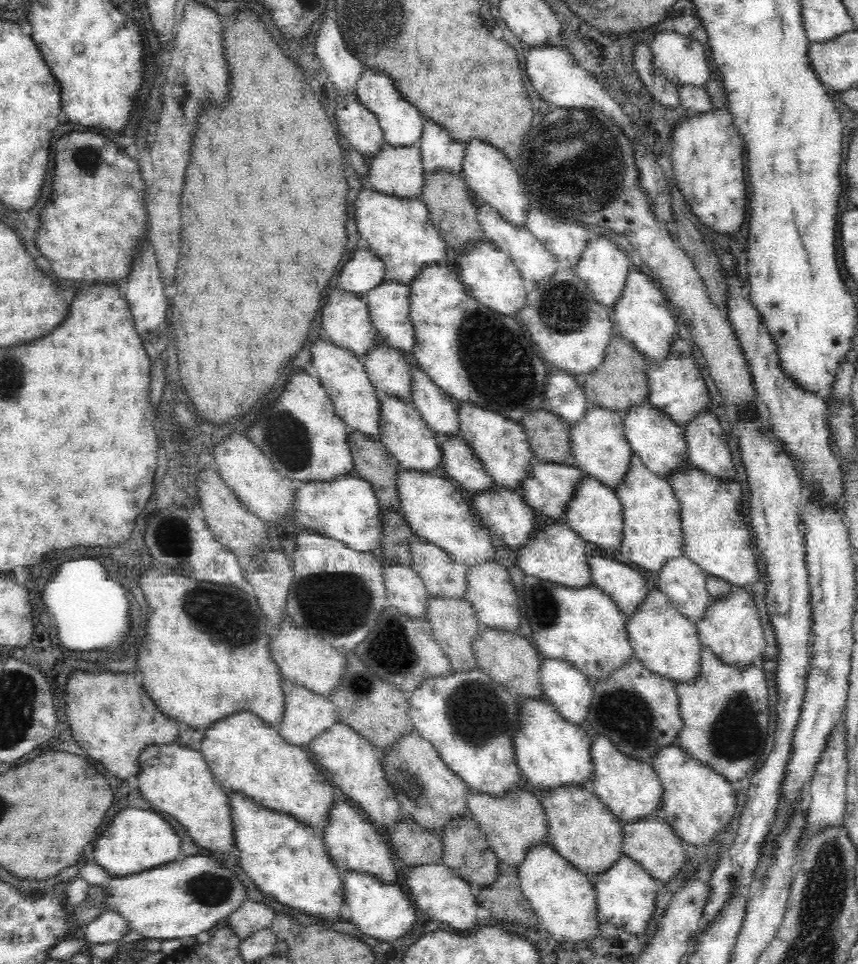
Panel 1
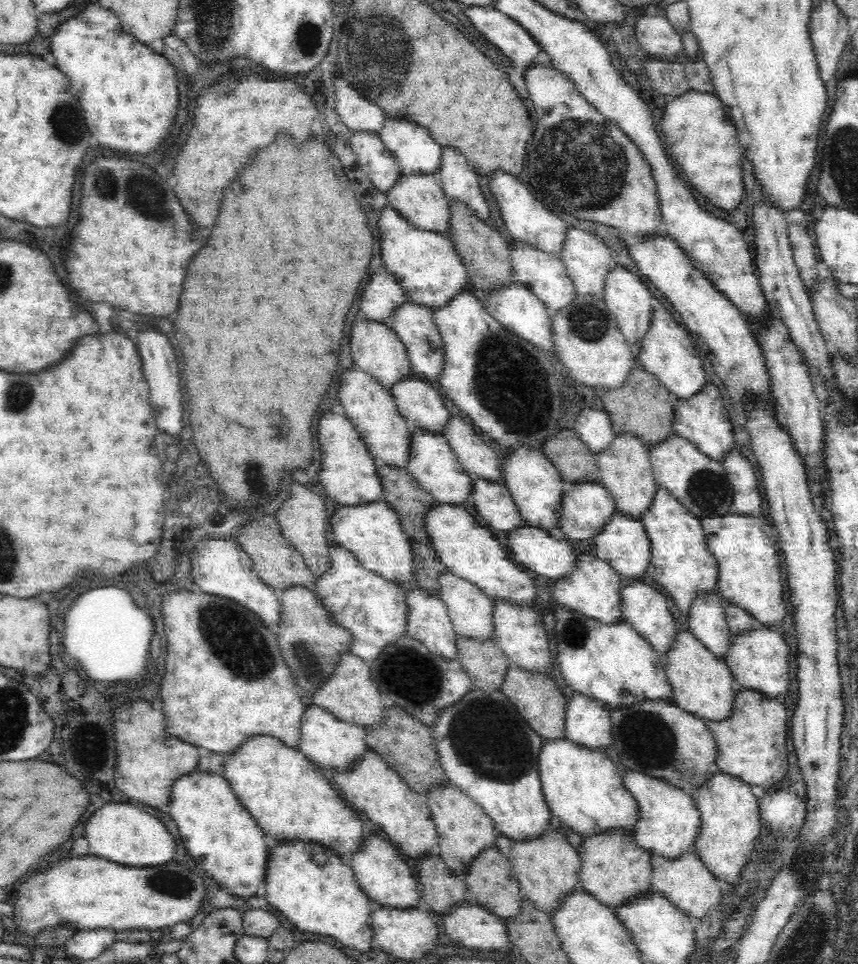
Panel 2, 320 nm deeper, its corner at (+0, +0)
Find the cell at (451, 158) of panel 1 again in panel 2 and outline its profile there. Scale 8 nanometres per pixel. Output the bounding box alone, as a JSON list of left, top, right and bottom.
[438,146,490,224]

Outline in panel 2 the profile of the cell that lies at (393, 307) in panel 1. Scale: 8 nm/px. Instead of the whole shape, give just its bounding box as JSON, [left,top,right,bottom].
[386,300,443,382]

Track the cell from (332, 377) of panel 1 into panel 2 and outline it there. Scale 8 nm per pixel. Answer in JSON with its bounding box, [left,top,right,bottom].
[338,368,410,469]

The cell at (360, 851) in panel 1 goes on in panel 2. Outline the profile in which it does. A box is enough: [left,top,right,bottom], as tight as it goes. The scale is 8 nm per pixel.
[346,834,423,908]

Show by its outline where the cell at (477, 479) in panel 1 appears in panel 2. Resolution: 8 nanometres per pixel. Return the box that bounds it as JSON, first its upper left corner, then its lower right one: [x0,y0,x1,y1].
[470,477,524,535]

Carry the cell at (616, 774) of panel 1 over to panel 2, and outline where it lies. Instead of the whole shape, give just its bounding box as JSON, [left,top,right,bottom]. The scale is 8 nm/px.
[620,770,699,857]

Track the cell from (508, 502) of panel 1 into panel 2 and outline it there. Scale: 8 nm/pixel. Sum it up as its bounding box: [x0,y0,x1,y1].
[501,524,575,580]

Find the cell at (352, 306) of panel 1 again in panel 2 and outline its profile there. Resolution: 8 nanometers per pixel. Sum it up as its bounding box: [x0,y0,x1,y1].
[348,317,414,388]

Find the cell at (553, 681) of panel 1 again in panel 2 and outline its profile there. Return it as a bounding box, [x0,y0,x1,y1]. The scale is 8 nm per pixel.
[565,691,611,748]

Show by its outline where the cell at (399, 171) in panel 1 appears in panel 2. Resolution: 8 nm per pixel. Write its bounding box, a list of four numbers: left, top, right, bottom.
[385,173,449,232]

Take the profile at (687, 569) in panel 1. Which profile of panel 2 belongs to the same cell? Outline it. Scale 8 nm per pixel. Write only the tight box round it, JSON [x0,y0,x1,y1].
[686,591,732,658]

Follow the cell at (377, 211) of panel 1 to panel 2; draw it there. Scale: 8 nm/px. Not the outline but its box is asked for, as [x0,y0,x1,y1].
[378,205,470,308]

